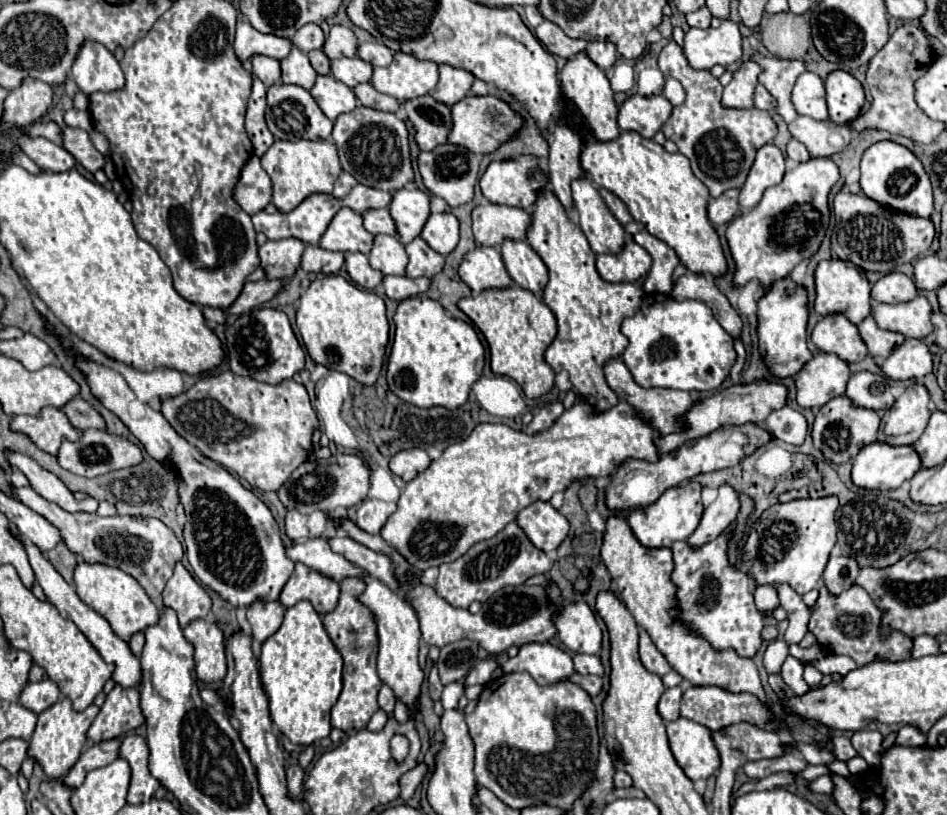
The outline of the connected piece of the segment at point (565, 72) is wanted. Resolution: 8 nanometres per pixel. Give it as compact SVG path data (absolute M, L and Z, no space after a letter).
M579 51L575 57L567 59L559 77L561 77L561 85L563 85L563 95L573 105L573 109L581 113L585 127L589 127L599 141L611 141L611 139L619 137L617 105L613 101L613 91L611 91L609 79L599 69L599 65L595 61L591 61L591 57L585 51Z

